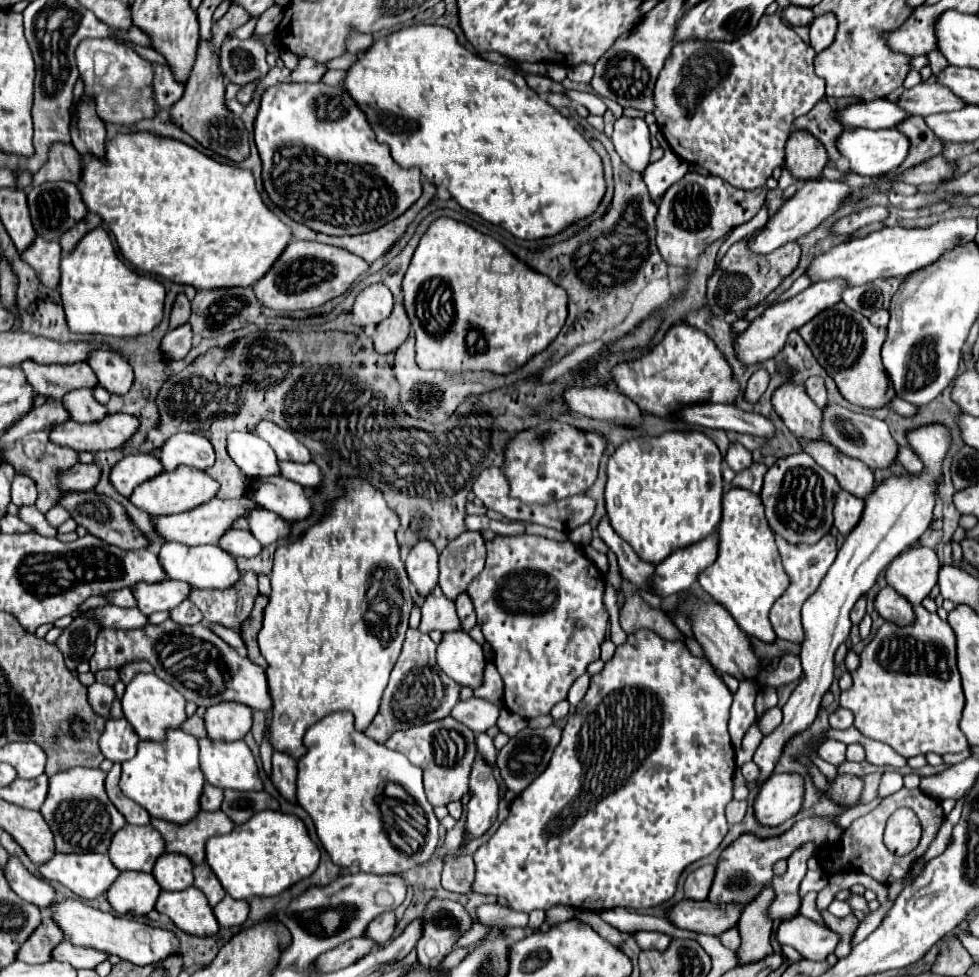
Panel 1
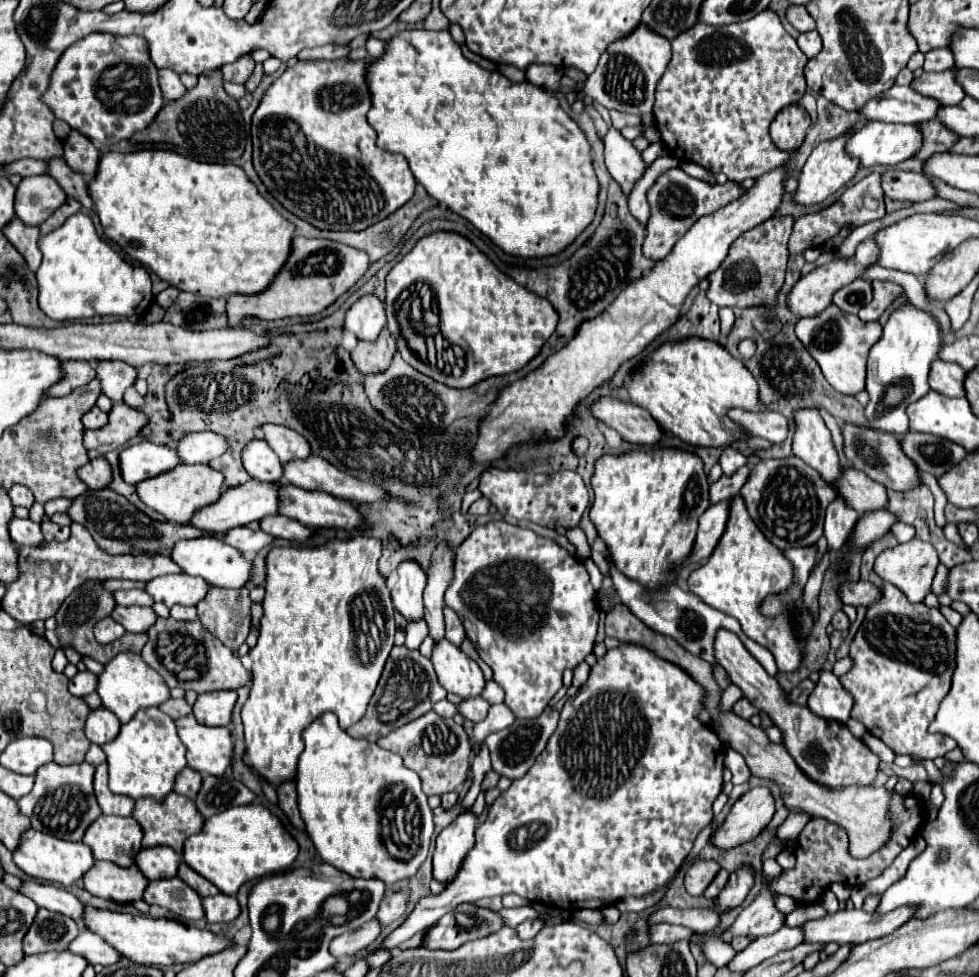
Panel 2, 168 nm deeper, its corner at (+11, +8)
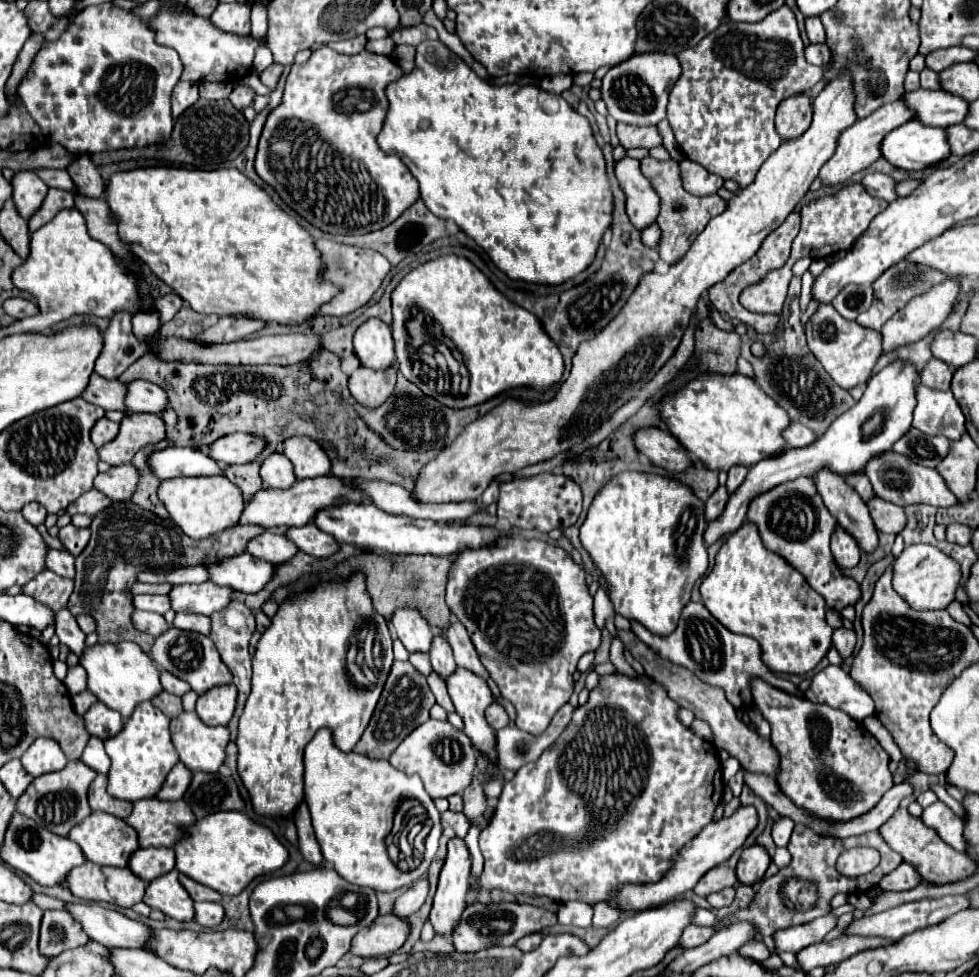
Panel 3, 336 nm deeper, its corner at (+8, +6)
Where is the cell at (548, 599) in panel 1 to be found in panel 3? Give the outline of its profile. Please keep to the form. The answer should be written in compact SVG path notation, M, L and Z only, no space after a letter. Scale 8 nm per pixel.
M503 536L491 546L477 550L465 548L457 556L447 576L445 600L451 614L465 624L481 664L497 682L501 696L515 706L515 724L529 734L541 734L555 712L569 700L573 692L573 672L577 670L579 658L597 650L601 642L601 630L593 620L593 596L585 582L585 570L559 546L543 540Z

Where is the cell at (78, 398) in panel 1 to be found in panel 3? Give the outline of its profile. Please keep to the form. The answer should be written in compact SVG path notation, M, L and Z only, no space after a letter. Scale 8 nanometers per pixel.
M99 418L95 422L95 426L91 428L91 440L95 446L103 446L105 442L113 440L117 436L117 432L119 432L119 424L115 424L107 418Z

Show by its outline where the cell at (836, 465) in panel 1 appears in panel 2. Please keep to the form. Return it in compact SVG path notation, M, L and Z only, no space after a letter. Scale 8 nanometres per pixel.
M852 466L844 468L844 476L838 480L838 492L858 512L858 516L862 516L864 512L888 508L886 488Z

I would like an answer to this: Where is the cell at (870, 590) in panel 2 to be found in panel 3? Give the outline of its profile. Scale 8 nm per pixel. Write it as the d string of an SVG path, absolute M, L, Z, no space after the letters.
M801 476L759 494L749 504L747 520L757 526L763 544L769 550L775 550L777 554L787 558L787 562L791 562L791 566L795 566L807 578L813 590L817 590L825 598L829 608L841 612L845 606L853 606L861 598L859 584L839 572L829 550L829 538L837 522L823 504L823 498L817 492L813 478Z

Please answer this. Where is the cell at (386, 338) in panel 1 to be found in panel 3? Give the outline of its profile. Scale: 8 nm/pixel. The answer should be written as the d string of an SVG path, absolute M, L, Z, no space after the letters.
M363 364L349 378L349 390L353 398L369 408L383 404L395 386L395 366L385 370L369 370Z

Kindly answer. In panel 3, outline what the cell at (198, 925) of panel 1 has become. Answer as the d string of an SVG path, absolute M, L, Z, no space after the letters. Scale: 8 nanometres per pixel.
M171 870L169 874L153 880L145 890L143 902L151 908L159 908L163 914L175 920L191 922L195 920L195 902L179 884L177 874L177 870Z

